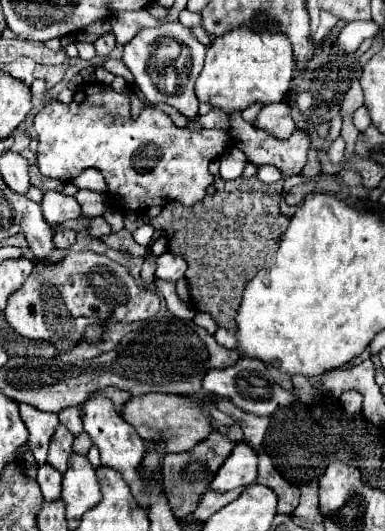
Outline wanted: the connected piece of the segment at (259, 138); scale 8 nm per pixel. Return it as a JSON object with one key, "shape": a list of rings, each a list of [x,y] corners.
{"shape":[[[240,113],[230,115],[230,131],[232,131],[232,137],[234,137],[234,145],[238,149],[242,149],[246,153],[246,159],[254,165],[270,163],[270,165],[278,167],[284,177],[300,173],[300,169],[306,165],[308,151],[310,151],[310,135],[306,131],[296,129],[288,139],[276,139],[274,135],[268,135],[266,131],[260,131],[252,123],[244,121]]]}

